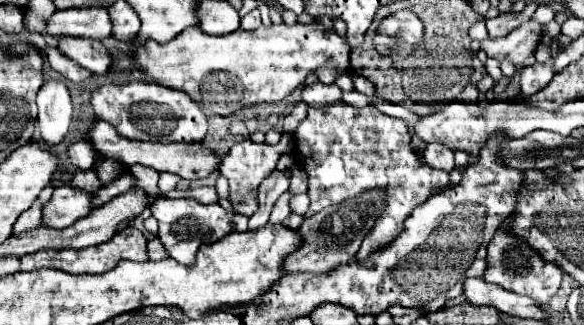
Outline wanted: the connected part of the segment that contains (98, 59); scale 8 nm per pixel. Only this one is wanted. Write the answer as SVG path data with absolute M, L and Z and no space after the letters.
M57 38L57 50L61 50L69 60L77 62L81 68L93 74L105 74L111 58L99 40L85 38Z

